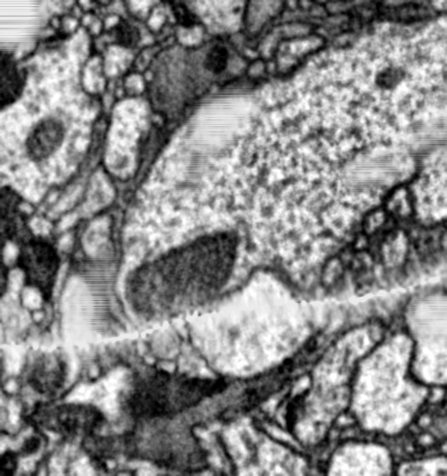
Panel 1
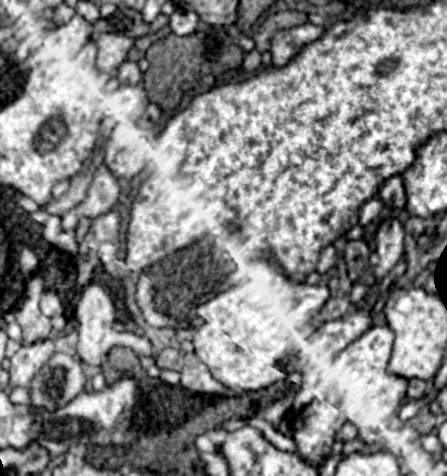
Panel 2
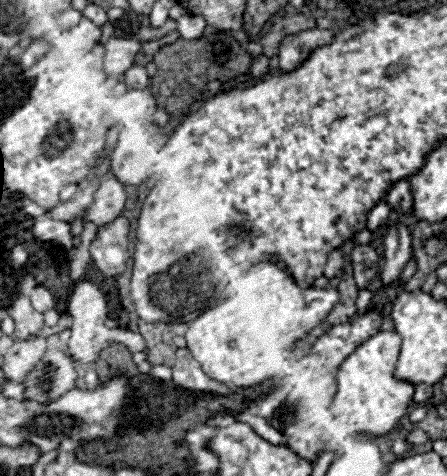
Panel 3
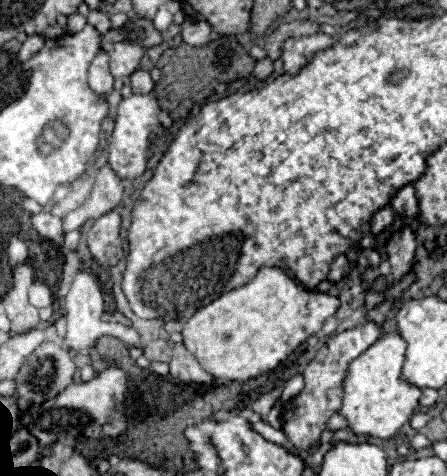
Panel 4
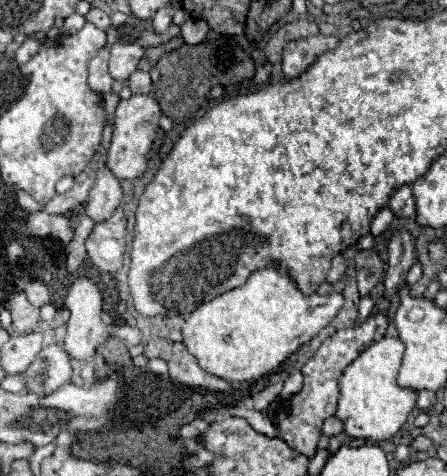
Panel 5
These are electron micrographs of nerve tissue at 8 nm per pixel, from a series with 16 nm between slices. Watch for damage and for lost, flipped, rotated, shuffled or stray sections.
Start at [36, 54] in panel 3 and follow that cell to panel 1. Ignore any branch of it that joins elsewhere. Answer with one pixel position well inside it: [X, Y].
[28, 46]

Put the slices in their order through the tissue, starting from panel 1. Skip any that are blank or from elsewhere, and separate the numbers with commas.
1, 4, 2, 3, 5

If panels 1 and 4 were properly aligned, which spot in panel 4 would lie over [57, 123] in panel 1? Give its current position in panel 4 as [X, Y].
[64, 121]

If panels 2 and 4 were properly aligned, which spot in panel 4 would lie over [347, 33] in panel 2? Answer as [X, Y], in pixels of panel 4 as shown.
[358, 43]

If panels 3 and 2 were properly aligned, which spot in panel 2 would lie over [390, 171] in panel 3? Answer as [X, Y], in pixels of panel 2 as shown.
[383, 166]

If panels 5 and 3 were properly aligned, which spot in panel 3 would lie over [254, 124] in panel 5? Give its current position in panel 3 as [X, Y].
[250, 119]

